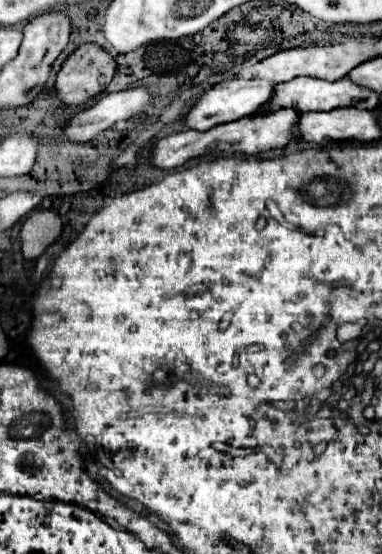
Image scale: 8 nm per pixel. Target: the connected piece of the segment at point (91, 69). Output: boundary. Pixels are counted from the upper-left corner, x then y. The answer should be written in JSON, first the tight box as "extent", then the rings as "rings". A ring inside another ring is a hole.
{"extent":[56,42,116,106],"rings":[[[94,42],[78,46],[62,64],[62,70],[56,76],[56,90],[60,100],[72,104],[72,106],[82,106],[90,102],[96,94],[100,94],[112,80],[116,72],[116,60],[100,46]]]}

